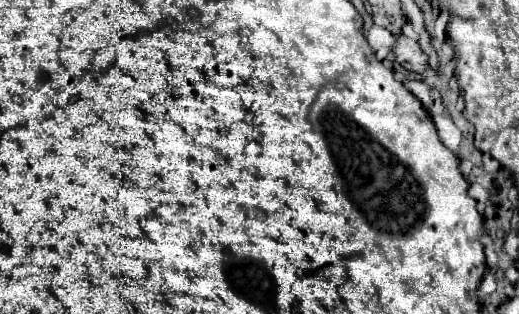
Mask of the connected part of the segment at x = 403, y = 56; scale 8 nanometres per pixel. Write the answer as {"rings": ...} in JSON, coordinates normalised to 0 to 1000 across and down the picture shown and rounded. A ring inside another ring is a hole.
{"rings":[[[767,111],[763,118],[759,175],[763,175],[763,201],[771,201],[782,226],[821,232],[829,220],[825,182],[813,169],[809,143],[798,124],[786,124],[782,111]]]}

